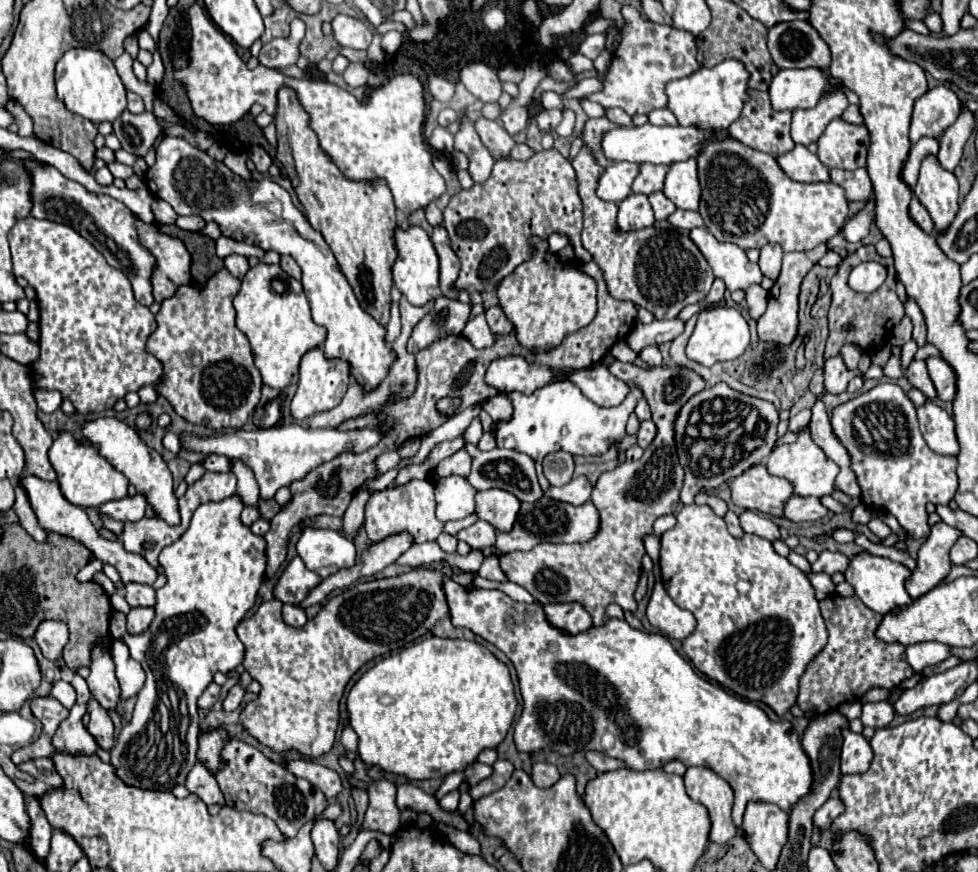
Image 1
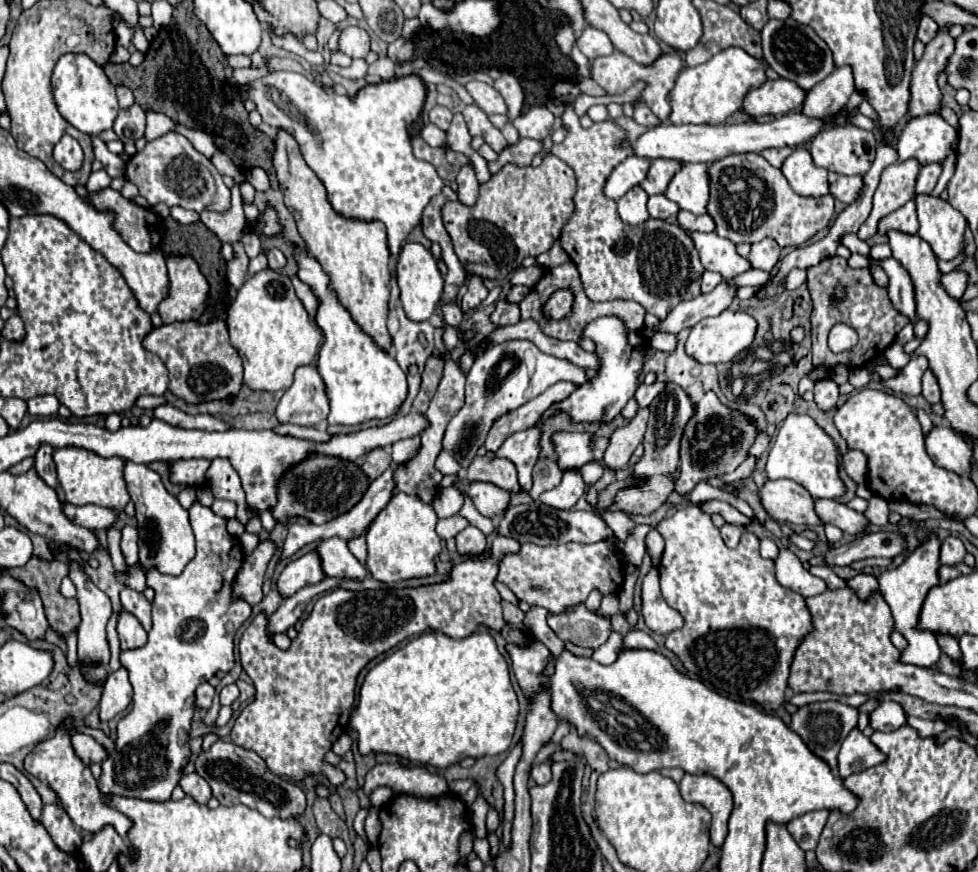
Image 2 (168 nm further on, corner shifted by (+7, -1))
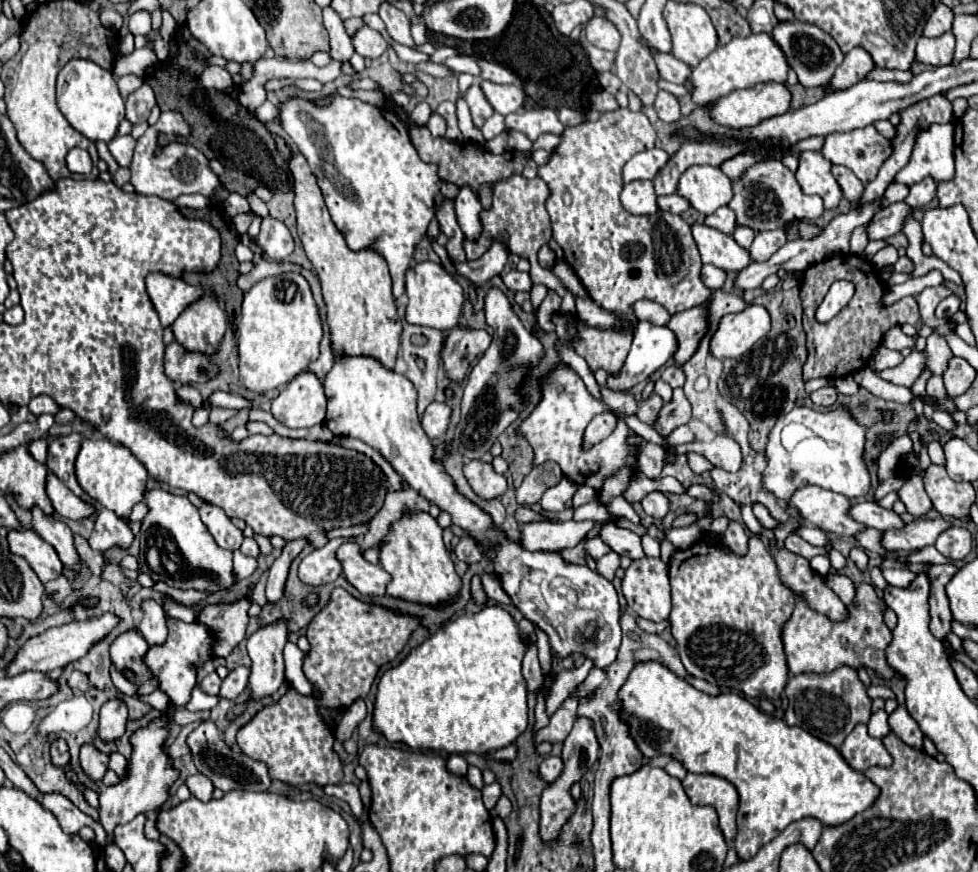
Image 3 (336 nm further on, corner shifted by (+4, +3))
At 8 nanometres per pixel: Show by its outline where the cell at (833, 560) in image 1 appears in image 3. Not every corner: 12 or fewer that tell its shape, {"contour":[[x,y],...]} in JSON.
{"contour":[[913,519],[883,531],[887,551],[917,551],[935,545],[945,519]]}

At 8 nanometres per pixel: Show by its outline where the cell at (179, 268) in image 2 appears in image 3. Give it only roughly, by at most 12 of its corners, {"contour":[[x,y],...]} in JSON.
{"contour":[[211,291],[171,325],[189,351],[213,355],[227,317]]}

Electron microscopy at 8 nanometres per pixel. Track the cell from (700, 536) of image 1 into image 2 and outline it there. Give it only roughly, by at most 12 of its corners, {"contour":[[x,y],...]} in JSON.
{"contour":[[664,517],[658,565],[692,677],[768,713],[812,629],[744,531]]}

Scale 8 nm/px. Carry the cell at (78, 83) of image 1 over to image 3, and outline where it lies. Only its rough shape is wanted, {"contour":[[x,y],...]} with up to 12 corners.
{"contour":[[71,59],[57,105],[87,139],[109,143],[125,117],[111,71]]}

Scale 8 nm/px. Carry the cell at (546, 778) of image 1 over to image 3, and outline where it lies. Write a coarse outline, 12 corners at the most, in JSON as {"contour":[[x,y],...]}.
{"contour":[[547,755],[539,773],[553,783],[563,771],[561,757]]}

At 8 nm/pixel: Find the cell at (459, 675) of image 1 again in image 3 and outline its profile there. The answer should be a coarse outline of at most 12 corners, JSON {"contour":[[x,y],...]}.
{"contour":[[501,607],[381,675],[373,731],[481,753],[527,729],[525,643]]}

